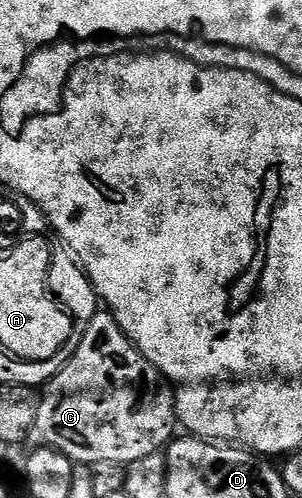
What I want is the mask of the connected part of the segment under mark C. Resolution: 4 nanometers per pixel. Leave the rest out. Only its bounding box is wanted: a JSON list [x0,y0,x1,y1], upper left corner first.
[28,309,178,468]

